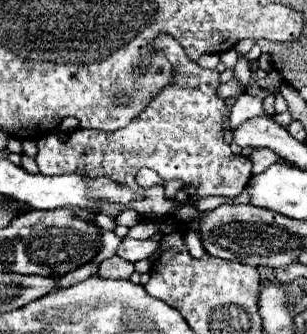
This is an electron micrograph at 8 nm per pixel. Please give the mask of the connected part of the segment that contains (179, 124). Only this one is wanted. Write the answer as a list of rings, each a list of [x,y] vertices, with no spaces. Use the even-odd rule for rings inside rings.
[[[169,34],[157,36],[153,40],[153,48],[161,50],[175,66],[173,86],[167,86],[163,94],[151,100],[151,104],[139,118],[135,118],[127,128],[117,130],[115,134],[77,128],[69,134],[67,142],[59,142],[59,136],[55,136],[55,132],[39,138],[39,160],[35,158],[39,172],[47,176],[71,172],[87,174],[91,178],[107,176],[143,196],[143,200],[131,202],[129,208],[135,208],[145,218],[167,214],[177,202],[167,200],[161,186],[155,186],[157,192],[141,190],[137,186],[135,176],[143,166],[155,170],[163,180],[179,178],[185,184],[193,184],[197,188],[197,196],[193,200],[209,194],[223,194],[229,198],[239,196],[251,178],[251,160],[245,156],[235,156],[223,140],[225,104],[217,96],[219,72],[203,70],[197,62],[191,62],[181,44]]]

